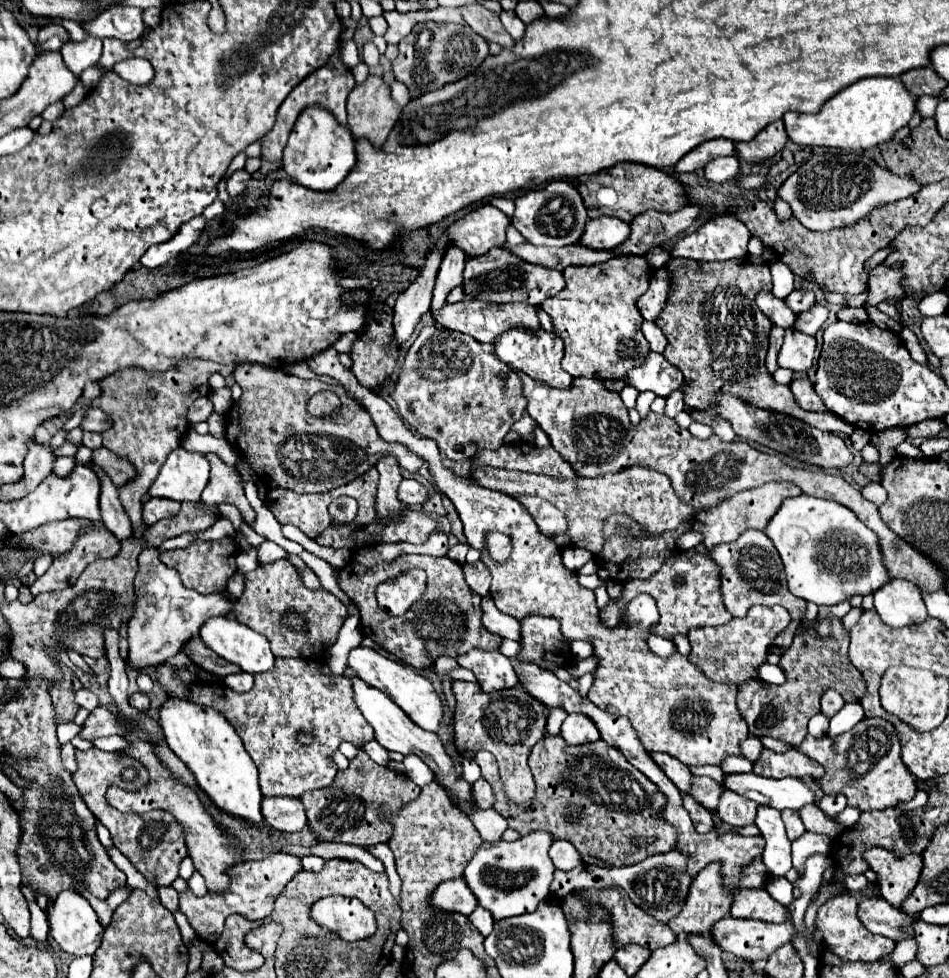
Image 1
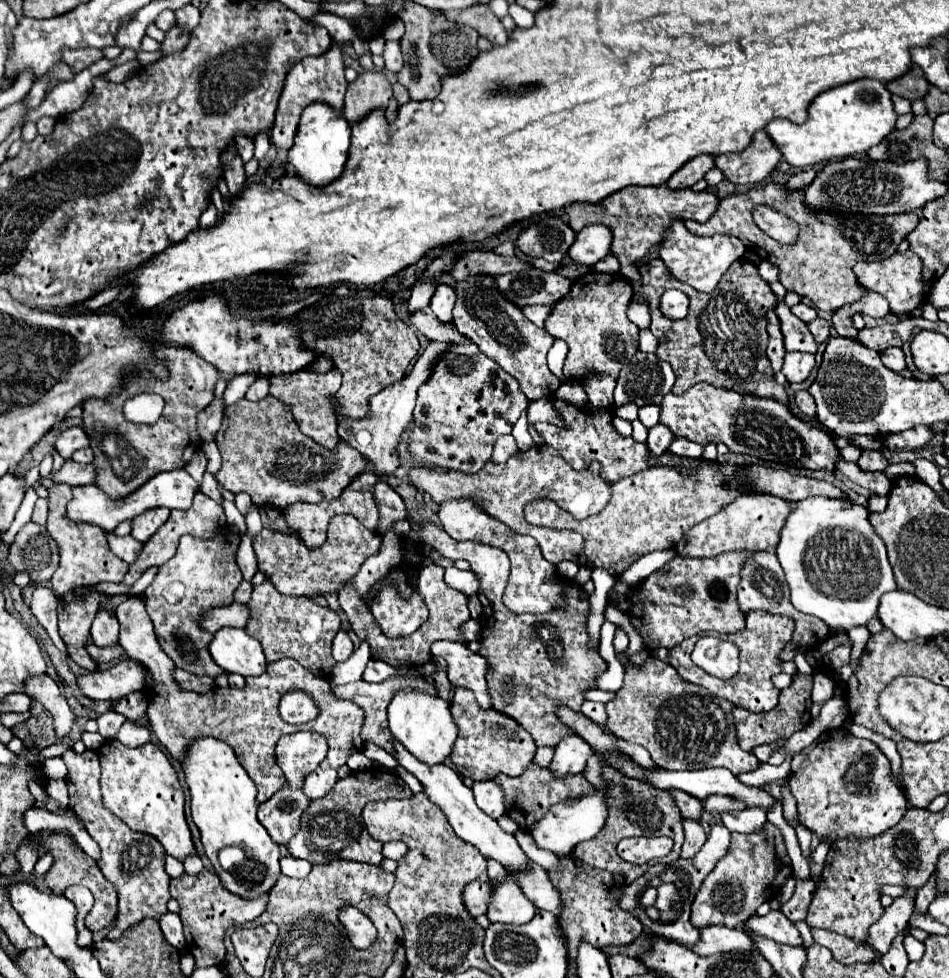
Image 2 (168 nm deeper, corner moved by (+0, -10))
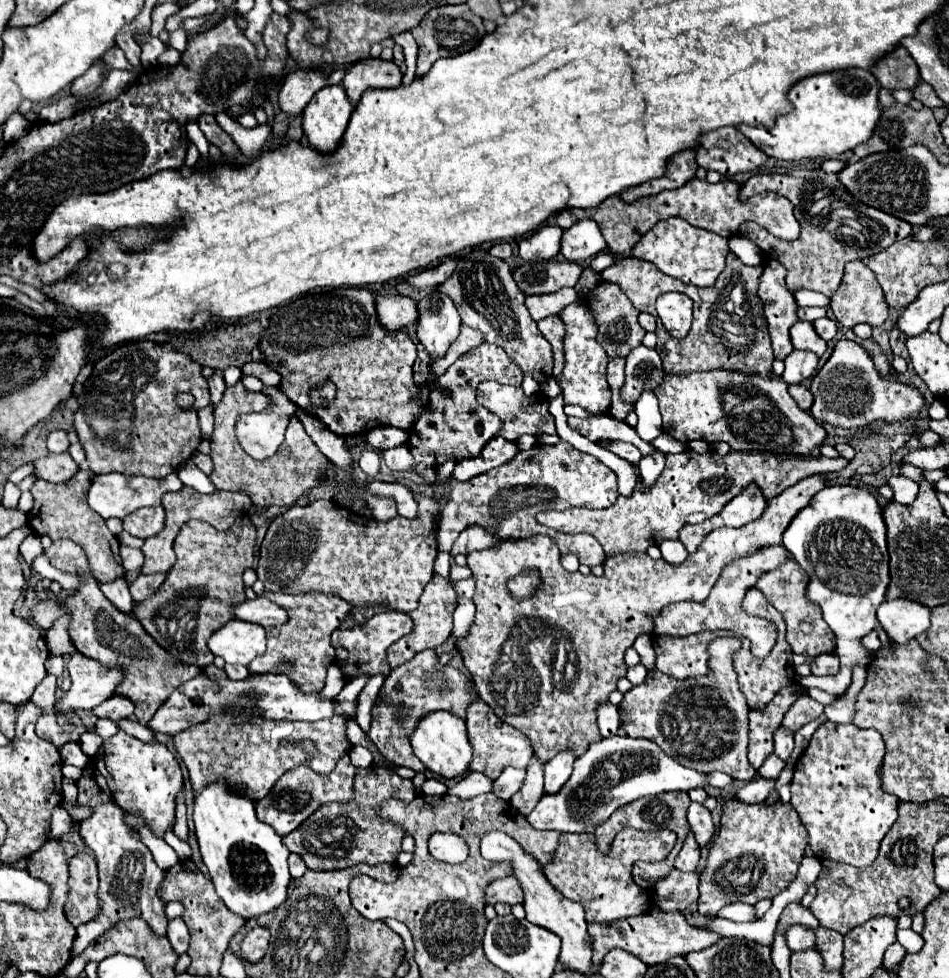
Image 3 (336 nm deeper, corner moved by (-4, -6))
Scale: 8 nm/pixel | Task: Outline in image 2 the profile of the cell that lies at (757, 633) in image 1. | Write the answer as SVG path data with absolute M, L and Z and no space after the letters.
M751 611L747 613L747 625L741 633L733 633L733 635L723 635L723 639L735 643L739 647L741 653L741 667L739 673L733 675L731 679L717 679L709 673L705 673L701 667L697 667L691 661L691 651L701 635L693 635L689 639L685 639L681 645L671 649L671 659L669 663L677 669L677 673L695 685L705 687L709 693L713 693L715 697L721 699L729 699L735 707L745 707L753 713L767 713L771 709L777 707L779 701L779 689L771 683L771 677L775 673L781 673L781 661L779 661L779 653L785 647L785 643L791 639L791 633L795 629L793 619L789 617L781 617L781 615L771 615L767 611Z

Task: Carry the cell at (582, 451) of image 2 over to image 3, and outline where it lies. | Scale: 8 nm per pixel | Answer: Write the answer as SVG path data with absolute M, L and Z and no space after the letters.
M483 381L477 389L477 401L491 413L503 419L501 423L501 433L497 437L505 437L507 441L517 441L521 435L543 435L551 433L555 435L555 421L553 415L547 411L547 397L543 393L533 393L525 395L521 387L511 387L511 385L499 385L495 381Z

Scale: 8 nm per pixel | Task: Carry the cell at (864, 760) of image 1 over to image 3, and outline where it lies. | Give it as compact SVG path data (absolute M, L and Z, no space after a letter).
M823 723L795 765L791 781L791 805L807 829L809 845L817 857L867 867L879 853L879 843L897 821L897 797L881 789L879 769L885 743L875 729L859 729L851 723Z

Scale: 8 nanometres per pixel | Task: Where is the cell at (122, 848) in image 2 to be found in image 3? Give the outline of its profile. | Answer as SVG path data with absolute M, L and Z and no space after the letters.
M95 765L85 767L83 777L77 781L79 803L89 805L93 815L85 819L79 827L79 835L95 851L99 867L99 913L93 921L77 927L77 937L73 941L73 955L81 955L83 949L95 941L103 931L111 929L119 919L145 919L157 937L163 937L167 931L165 903L157 897L159 883L165 877L165 871L157 867L151 857L151 851L141 843L139 835L123 823L123 811L109 797L109 787L104 777L97 773Z

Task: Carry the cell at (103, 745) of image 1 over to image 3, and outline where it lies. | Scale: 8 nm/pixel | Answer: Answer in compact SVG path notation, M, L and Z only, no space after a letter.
M87 731L81 735L80 742L83 752L89 757L94 757L103 744L103 739L95 732Z

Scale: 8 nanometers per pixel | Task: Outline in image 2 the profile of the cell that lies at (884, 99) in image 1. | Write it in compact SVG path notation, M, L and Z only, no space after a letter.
M859 79L817 95L809 105L809 119L805 123L775 119L765 127L765 131L769 137L773 137L787 163L807 167L835 157L839 159L867 153L895 129L895 123L897 111L893 107L889 89L877 79Z

